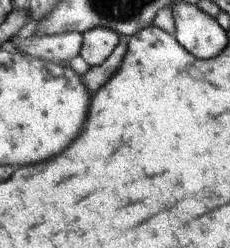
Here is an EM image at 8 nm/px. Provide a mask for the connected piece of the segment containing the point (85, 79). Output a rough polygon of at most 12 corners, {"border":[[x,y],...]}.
{"border":[[120,35],[108,58],[79,76],[92,94],[119,68],[127,37]]}

